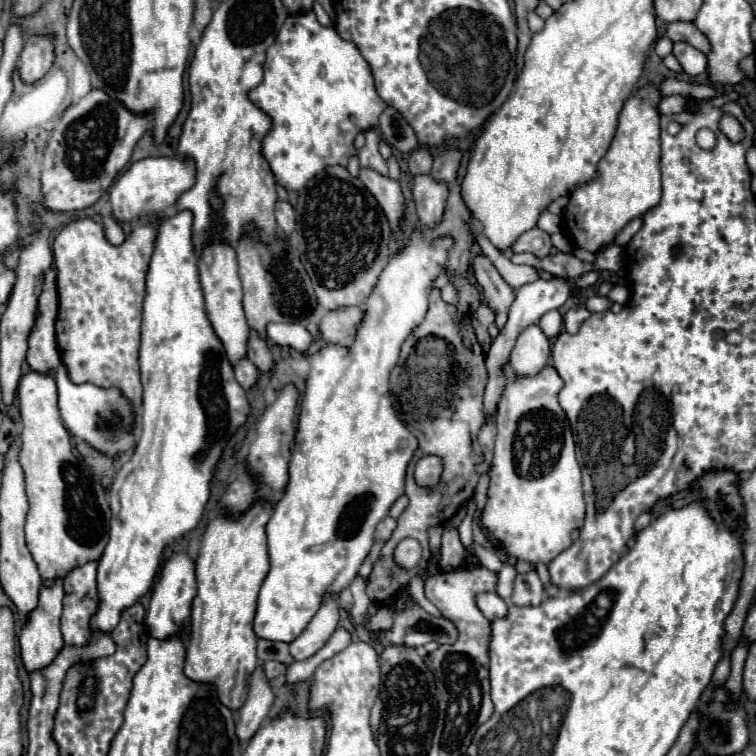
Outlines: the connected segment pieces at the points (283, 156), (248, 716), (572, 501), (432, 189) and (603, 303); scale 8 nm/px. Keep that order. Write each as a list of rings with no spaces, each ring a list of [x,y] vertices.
[[[315,12],[289,16],[279,30],[273,46],[267,50],[263,82],[249,92],[249,98],[273,118],[271,132],[263,138],[263,156],[269,160],[275,180],[287,190],[303,190],[305,184],[329,164],[347,166],[349,156],[355,156],[353,138],[359,132],[377,128],[379,114],[387,104],[379,98],[373,86],[373,74],[359,48],[343,40],[335,28],[321,26]]]
[[[263,664],[255,668],[255,672],[249,678],[249,694],[245,704],[235,712],[235,726],[237,736],[245,744],[263,724],[263,720],[269,714],[269,708],[273,704],[273,692],[269,686],[269,680],[263,674]]]
[[[545,366],[535,376],[515,374],[499,400],[499,432],[483,524],[509,554],[519,560],[529,560],[531,564],[549,564],[559,552],[567,550],[571,546],[571,532],[581,528],[585,518],[575,442],[567,416],[557,402],[561,388],[563,380],[557,370]]]
[[[431,174],[415,176],[413,200],[417,204],[417,216],[423,226],[435,226],[445,210],[449,196],[449,186],[445,182],[435,182]]]
[[[589,296],[587,300],[585,300],[585,308],[589,310],[589,312],[603,312],[603,310],[607,310],[611,306],[611,302],[607,300],[607,298],[601,298],[601,296]]]

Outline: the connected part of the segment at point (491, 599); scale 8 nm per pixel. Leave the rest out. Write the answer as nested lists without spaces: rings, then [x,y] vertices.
[[[491,592],[479,594],[477,596],[477,606],[485,614],[485,618],[489,618],[491,622],[495,618],[505,618],[507,610],[509,610],[509,604],[503,598],[499,598],[497,594],[491,594]]]

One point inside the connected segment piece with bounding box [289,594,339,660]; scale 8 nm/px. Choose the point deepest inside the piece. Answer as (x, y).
(323, 625)

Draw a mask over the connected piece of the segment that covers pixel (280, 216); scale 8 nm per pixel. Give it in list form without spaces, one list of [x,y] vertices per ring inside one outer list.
[[[277,200],[275,218],[277,218],[277,226],[283,230],[283,234],[289,236],[291,230],[295,228],[295,210],[293,210],[293,206],[285,200]]]

